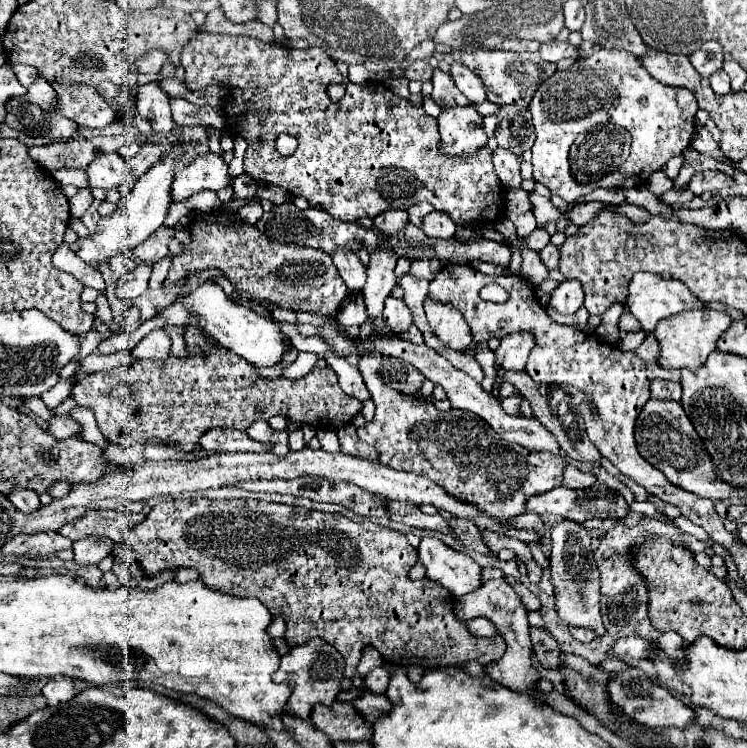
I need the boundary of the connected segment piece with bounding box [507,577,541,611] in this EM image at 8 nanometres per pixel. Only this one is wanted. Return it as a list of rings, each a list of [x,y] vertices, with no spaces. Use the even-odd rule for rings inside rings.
[[[507,577],[507,583],[509,583],[509,585],[515,589],[515,593],[521,597],[523,605],[527,607],[527,611],[539,611],[539,609],[541,609],[541,601],[539,601],[523,583],[515,581],[513,577]]]

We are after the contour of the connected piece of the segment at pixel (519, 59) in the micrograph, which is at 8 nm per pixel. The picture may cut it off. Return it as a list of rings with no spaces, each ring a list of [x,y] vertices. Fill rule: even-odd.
[[[475,49],[475,51],[465,51],[463,53],[463,63],[473,69],[479,79],[485,83],[487,91],[487,101],[505,107],[505,105],[519,105],[527,109],[529,101],[533,99],[537,87],[549,79],[555,73],[555,65],[549,65],[541,61],[539,57],[533,59],[529,55],[521,53],[511,53],[511,51],[491,51],[491,49]]]

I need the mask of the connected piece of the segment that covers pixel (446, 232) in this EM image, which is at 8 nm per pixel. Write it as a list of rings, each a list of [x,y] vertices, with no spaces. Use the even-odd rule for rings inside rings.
[[[431,211],[429,215],[423,217],[421,221],[421,229],[425,235],[429,237],[441,237],[441,239],[449,239],[455,235],[457,225],[453,223],[453,219],[441,211]]]

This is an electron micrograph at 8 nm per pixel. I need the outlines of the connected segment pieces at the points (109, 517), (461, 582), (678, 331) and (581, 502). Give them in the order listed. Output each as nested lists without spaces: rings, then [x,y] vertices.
[[[87,511],[85,517],[63,525],[59,533],[73,541],[85,537],[109,537],[113,543],[121,543],[123,533],[143,519],[145,515],[127,515],[121,511]]]
[[[425,537],[417,553],[427,567],[427,577],[447,587],[453,597],[481,589],[481,567],[469,555],[457,553],[433,537]]]
[[[699,309],[699,311],[683,311],[679,315],[661,319],[653,331],[657,343],[661,343],[661,355],[657,357],[657,365],[661,369],[689,369],[697,371],[707,355],[715,349],[717,339],[729,329],[731,317],[725,311],[711,311],[711,309]]]
[[[595,483],[593,487],[589,489],[579,489],[579,491],[573,491],[573,489],[567,489],[567,487],[555,487],[547,493],[541,493],[541,495],[535,495],[527,501],[527,511],[531,513],[537,513],[537,515],[559,515],[559,517],[567,517],[571,521],[577,521],[577,523],[583,523],[587,519],[593,519],[593,517],[599,517],[599,519],[623,519],[627,513],[629,513],[629,505],[625,503],[623,495],[615,489],[609,489],[605,483]]]

